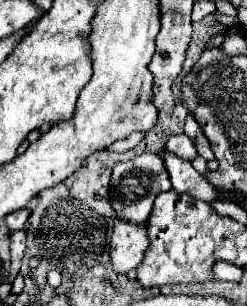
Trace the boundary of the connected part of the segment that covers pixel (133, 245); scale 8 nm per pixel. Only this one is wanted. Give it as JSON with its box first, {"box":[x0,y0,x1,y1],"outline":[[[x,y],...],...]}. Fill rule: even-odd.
{"box":[111,221,149,273],"outline":[[[115,221],[111,237],[111,267],[115,273],[129,273],[135,269],[145,249],[149,247],[145,225],[125,225],[125,221]]]}

